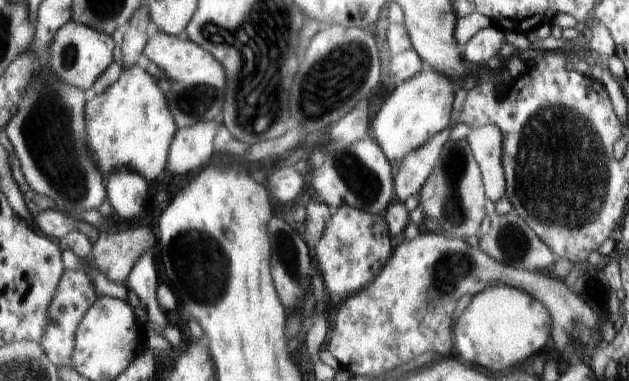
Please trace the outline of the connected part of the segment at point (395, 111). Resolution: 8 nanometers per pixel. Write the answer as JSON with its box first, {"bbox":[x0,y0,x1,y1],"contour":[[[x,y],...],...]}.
{"bbox":[373,67,459,164],"contour":[[[430,67],[397,85],[373,118],[373,138],[387,152],[389,163],[401,164],[407,154],[415,152],[429,138],[449,127],[455,92],[459,87],[451,78],[437,74]]]}

